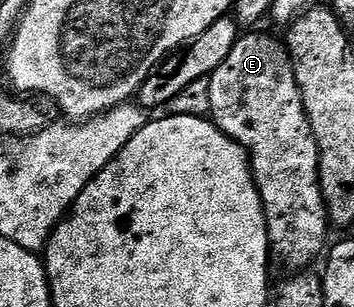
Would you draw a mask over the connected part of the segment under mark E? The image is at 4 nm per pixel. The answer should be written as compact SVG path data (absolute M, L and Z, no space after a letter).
M251 30L240 35L229 58L225 58L225 62L221 62L221 66L217 66L209 78L210 119L226 136L243 147L251 161L251 175L255 177L267 219L270 255L274 259L276 256L285 267L291 268L287 270L307 270L319 255L324 255L323 247L327 244L329 229L327 207L319 185L319 147L307 117L301 90L297 86L286 43L280 37L278 40L275 36L266 36L259 31Z

